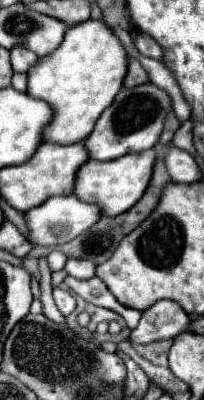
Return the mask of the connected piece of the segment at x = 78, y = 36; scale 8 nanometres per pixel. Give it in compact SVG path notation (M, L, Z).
M83 21L67 29L63 43L49 55L37 59L27 71L27 93L51 105L53 117L43 131L43 141L77 143L93 129L97 117L109 107L123 85L127 73L127 53L121 41L103 21Z

